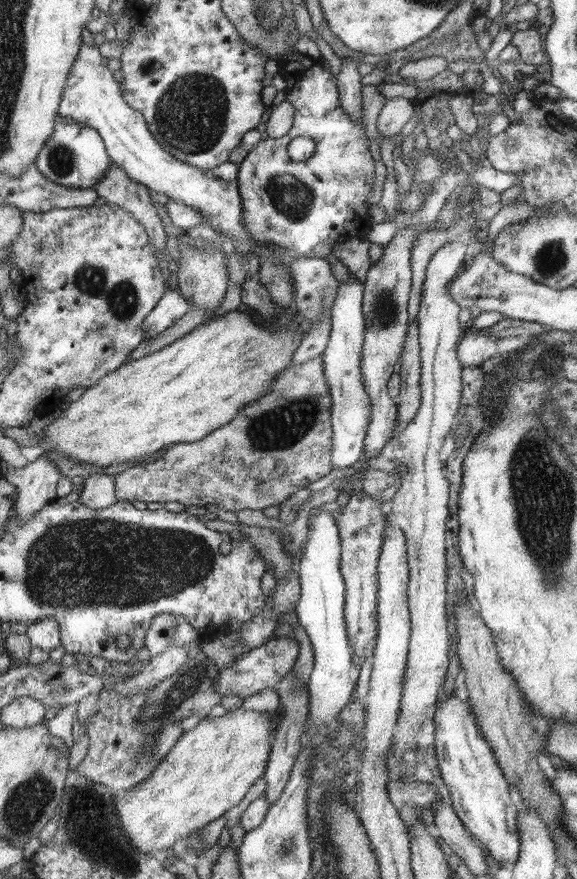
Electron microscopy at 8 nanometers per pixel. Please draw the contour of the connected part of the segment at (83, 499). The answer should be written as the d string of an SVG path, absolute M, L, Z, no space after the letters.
M95 473L87 478L79 501L88 508L106 508L116 501L115 478L108 474Z

